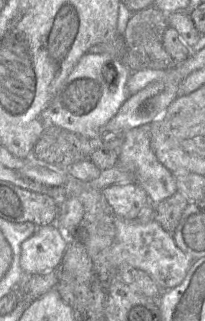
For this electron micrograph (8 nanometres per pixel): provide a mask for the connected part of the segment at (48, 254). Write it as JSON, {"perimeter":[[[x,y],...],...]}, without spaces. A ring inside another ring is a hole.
{"perimeter":[[[56,225],[41,226],[21,244],[20,266],[31,276],[59,270],[69,236]]]}

